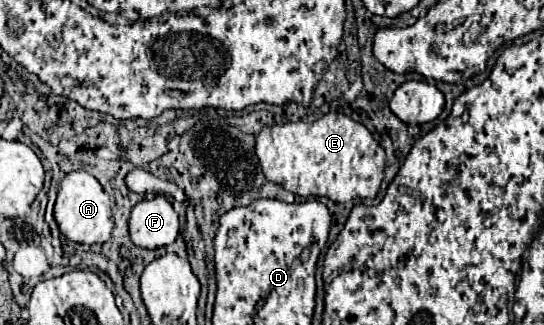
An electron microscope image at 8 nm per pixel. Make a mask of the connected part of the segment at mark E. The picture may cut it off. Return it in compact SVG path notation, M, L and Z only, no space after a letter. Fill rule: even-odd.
M328 112L322 118L306 124L306 122L284 122L274 126L264 126L256 136L256 156L262 164L264 176L280 184L284 190L294 192L298 196L318 196L330 198L334 202L348 202L354 198L374 198L380 190L380 182L384 178L384 148L374 140L366 126L354 122L346 114Z

